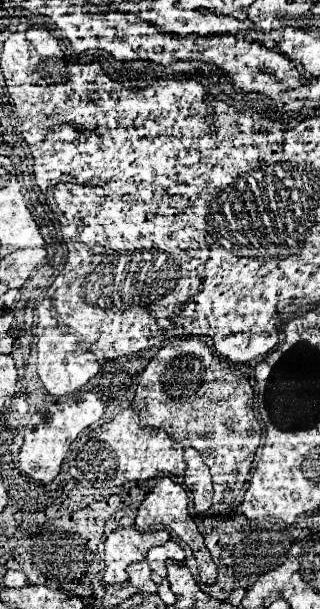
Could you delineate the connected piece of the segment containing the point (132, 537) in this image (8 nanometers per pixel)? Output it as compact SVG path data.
M118 528L106 538L106 572L104 582L126 582L126 566L146 558L152 546L166 544L170 534L166 530L158 532L138 532L136 528Z

